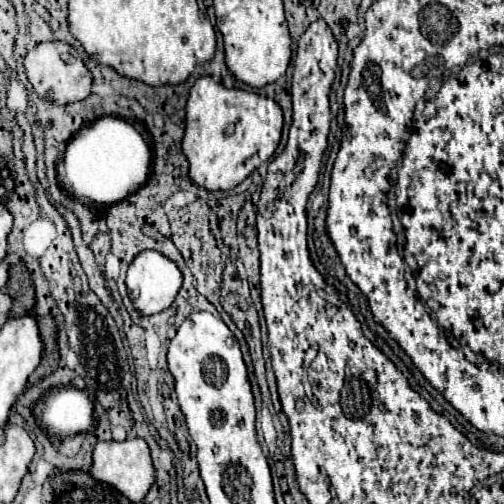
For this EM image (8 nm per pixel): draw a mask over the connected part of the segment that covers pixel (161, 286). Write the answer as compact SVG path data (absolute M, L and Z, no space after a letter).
M142 251L142 255L138 255L134 263L130 263L126 273L126 289L134 309L140 315L154 315L168 309L176 299L180 285L182 285L182 273L170 259L158 255L158 251Z

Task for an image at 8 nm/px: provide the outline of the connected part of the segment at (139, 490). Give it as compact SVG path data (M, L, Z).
M126 439L126 441L120 441L120 443L116 443L116 441L98 443L94 447L90 475L96 481L112 485L130 503L138 503L140 499L144 499L144 495L148 493L148 489L152 487L152 483L156 479L156 471L152 467L152 459L150 459L150 449L148 449L144 439Z

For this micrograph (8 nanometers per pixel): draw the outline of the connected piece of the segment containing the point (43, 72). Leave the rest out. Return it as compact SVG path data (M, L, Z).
M50 41L50 43L36 45L24 57L24 69L26 69L26 77L30 85L34 87L40 99L52 101L56 105L68 105L74 101L82 101L90 95L90 87L92 87L90 71L78 57L70 55L70 45L62 41Z

